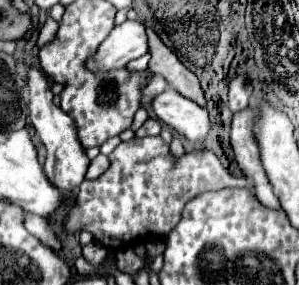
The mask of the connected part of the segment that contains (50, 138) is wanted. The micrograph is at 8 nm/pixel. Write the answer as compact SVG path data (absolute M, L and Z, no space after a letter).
M36 65L28 67L28 77L26 77L26 87L28 87L28 97L30 97L30 121L42 141L42 145L46 147L46 161L44 161L44 173L48 177L48 181L58 187L64 193L76 193L80 183L86 177L90 159L86 157L84 149L80 147L80 141L76 137L76 127L72 123L72 119L52 103L52 89L50 89L50 81L44 75L44 71Z

